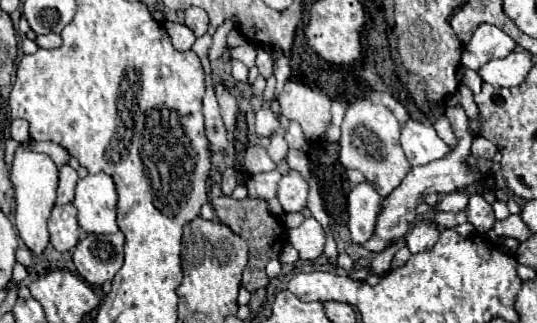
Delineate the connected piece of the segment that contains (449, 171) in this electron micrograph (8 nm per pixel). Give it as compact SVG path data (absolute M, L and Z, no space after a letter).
M447 106L445 110L445 118L451 122L451 126L454 129L454 133L458 138L458 144L455 146L455 150L451 150L445 158L441 160L435 160L435 162L429 162L425 166L415 166L407 172L407 176L403 178L403 182L389 194L383 198L381 202L381 212L377 216L377 222L375 222L375 232L373 236L363 242L361 246L365 246L367 250L371 252L381 252L385 250L391 242L395 240L401 240L409 226L413 224L415 220L415 208L419 202L423 202L423 196L425 194L431 194L431 192L453 192L453 190L461 190L477 180L481 180L479 172L475 172L473 168L469 168L465 164L467 156L469 156L469 146L473 142L473 136L469 132L469 118L465 114L465 110L461 106Z

